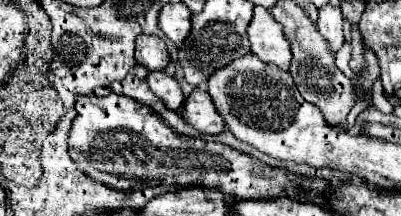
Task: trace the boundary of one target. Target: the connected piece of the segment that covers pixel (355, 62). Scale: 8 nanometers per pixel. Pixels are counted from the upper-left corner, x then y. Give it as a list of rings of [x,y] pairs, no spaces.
[[[351,25],[352,53],[349,61],[350,69],[355,73],[362,73],[365,67],[363,49],[361,45],[361,32],[358,25]]]

